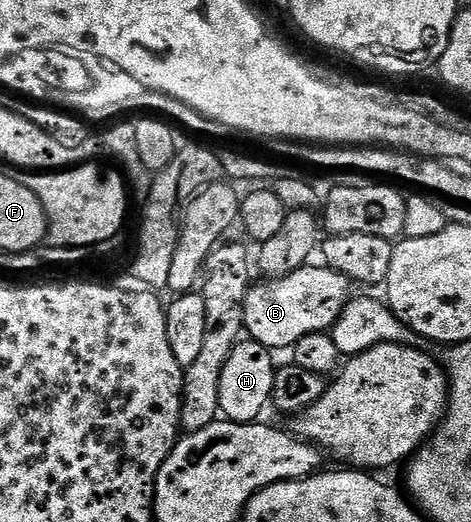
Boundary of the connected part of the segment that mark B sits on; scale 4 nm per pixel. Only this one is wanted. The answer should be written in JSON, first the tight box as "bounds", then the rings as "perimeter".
{"bounds":[244,264,351,351],"perimeter":[[[306,264],[305,268],[297,269],[286,277],[262,280],[260,282],[262,285],[254,284],[250,288],[249,294],[245,296],[244,332],[252,340],[260,343],[264,349],[270,351],[292,350],[293,346],[299,343],[299,339],[316,333],[329,333],[342,320],[341,312],[349,305],[351,282],[342,273],[336,273],[334,269],[313,264]]]}

